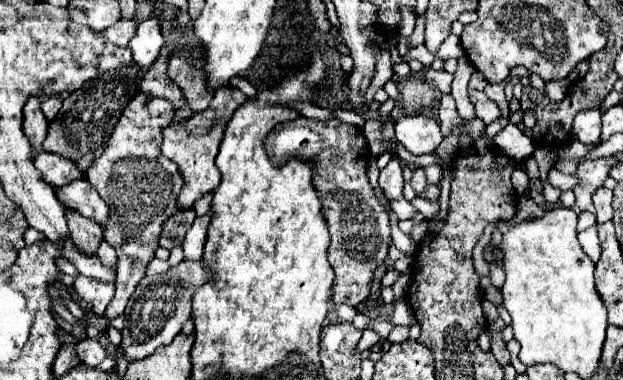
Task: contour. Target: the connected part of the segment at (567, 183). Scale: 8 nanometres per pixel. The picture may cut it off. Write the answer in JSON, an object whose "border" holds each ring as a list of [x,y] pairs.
{"border":[[[550,169],[550,185],[552,187],[556,187],[556,189],[560,189],[560,191],[568,191],[568,189],[572,189],[578,181],[574,181],[574,177],[572,175],[564,175],[564,173],[560,173],[558,169]]]}

